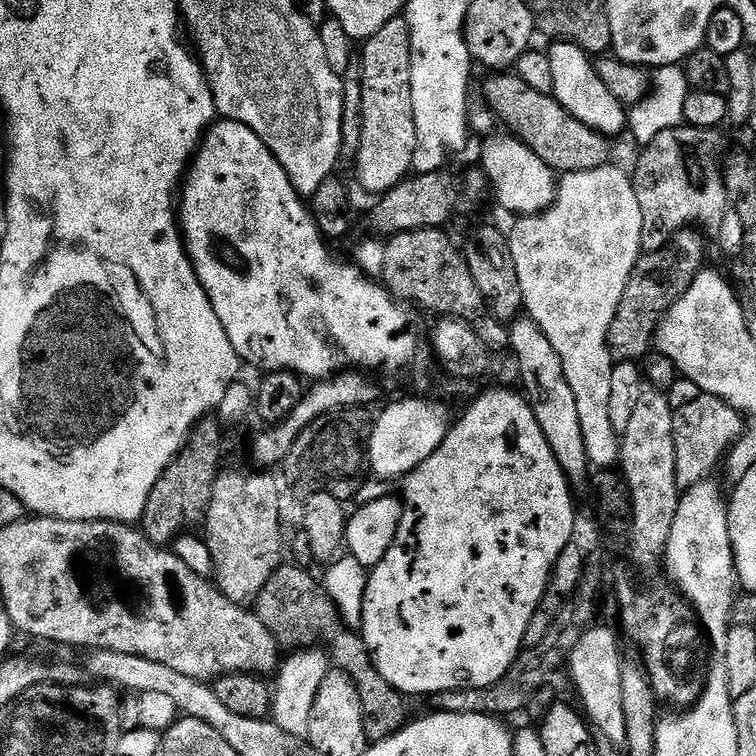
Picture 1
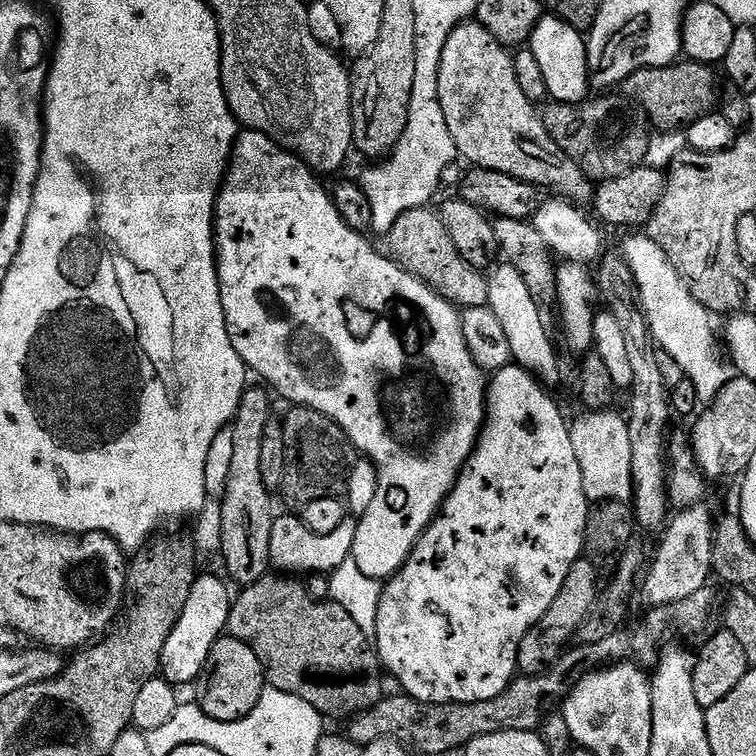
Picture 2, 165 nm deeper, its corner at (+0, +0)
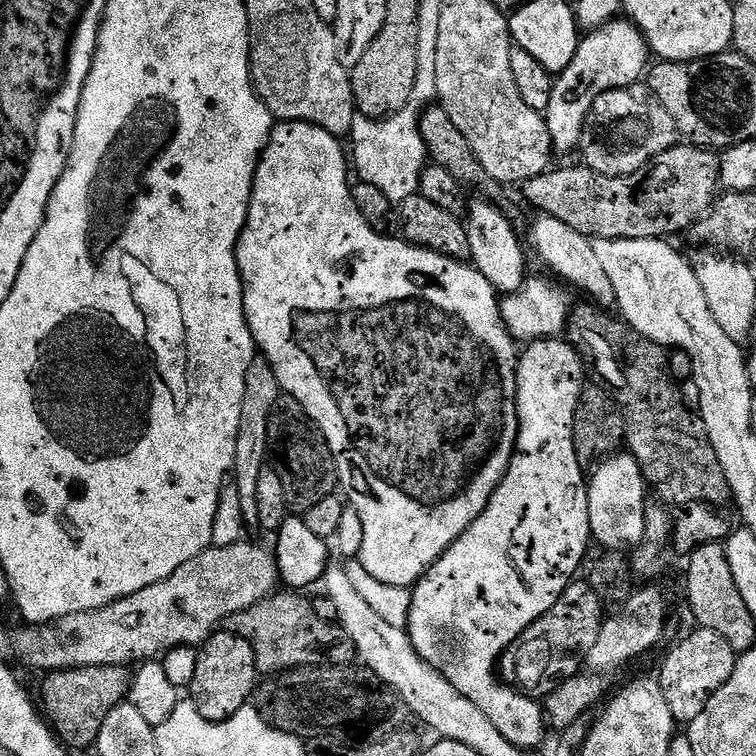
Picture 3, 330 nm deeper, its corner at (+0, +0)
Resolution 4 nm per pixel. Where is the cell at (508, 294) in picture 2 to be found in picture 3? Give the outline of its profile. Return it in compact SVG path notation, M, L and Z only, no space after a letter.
M483 198L473 199L468 205L466 213L466 227L470 238L470 261L472 267L476 268L494 286L497 293L509 294L520 291L524 285L526 273L524 273L524 248L520 245L520 236L516 233L514 225L508 221L500 206L491 200Z

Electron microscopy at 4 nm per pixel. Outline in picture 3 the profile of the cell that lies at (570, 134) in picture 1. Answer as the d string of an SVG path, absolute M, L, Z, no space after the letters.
M644 86L631 88L615 88L602 94L596 100L596 107L584 126L580 139L579 151L584 152L583 163L590 169L603 176L629 176L642 170L658 154L675 148L678 143L678 133L674 118L666 114L666 106L656 101L656 97Z

